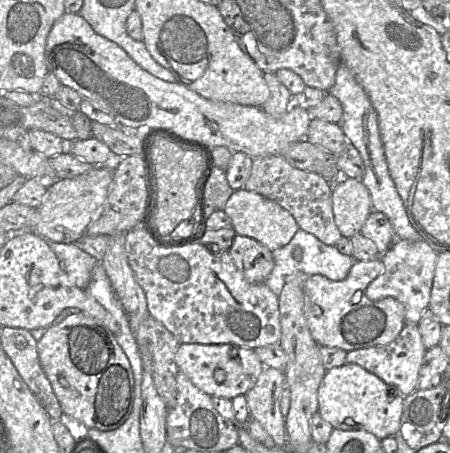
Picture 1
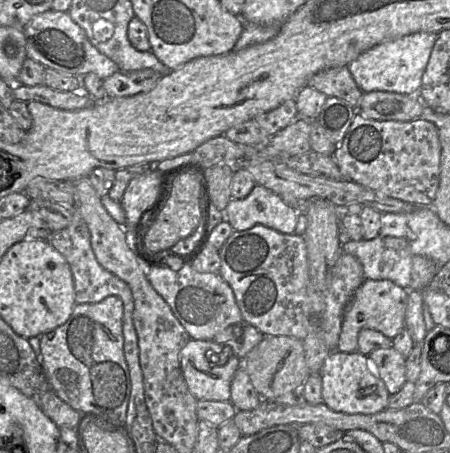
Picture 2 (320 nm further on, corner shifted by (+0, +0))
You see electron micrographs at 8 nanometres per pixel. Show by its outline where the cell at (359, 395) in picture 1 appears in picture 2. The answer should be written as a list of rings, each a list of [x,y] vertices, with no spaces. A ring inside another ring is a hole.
[[[332,351],[325,359],[320,374],[323,403],[333,411],[372,415],[388,408],[391,395],[383,380],[374,371],[368,356],[359,352]]]

